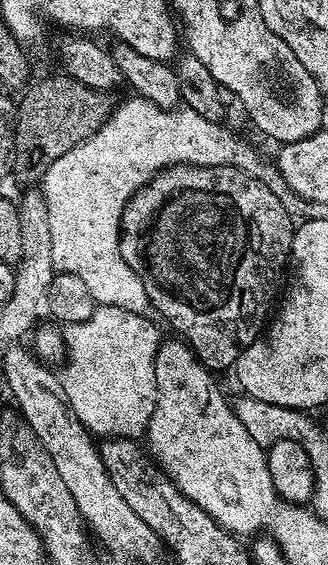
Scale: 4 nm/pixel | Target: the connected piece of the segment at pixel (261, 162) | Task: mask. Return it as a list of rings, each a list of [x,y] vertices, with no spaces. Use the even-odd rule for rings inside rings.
[[[132,96],[132,99],[130,99],[129,102],[124,102],[121,106],[119,103],[119,105],[117,105],[108,115],[108,118],[105,119],[100,130],[94,132],[94,134],[84,143],[78,143],[77,146],[71,148],[65,155],[62,155],[60,159],[54,159],[52,166],[49,167],[43,176],[42,191],[46,202],[46,208],[49,209],[51,247],[53,248],[53,264],[55,269],[66,274],[79,276],[79,278],[85,282],[86,288],[90,288],[90,292],[93,294],[97,304],[126,308],[128,312],[147,315],[149,311],[152,310],[152,302],[146,296],[146,288],[142,284],[142,280],[138,280],[136,273],[128,267],[126,260],[122,260],[122,252],[120,251],[120,217],[133,194],[137,194],[137,192],[142,189],[155,174],[159,174],[161,170],[168,169],[169,166],[232,166],[236,170],[241,170],[246,176],[256,178],[262,184],[266,184],[266,188],[270,188],[270,192],[274,192],[274,196],[278,196],[278,204],[282,204],[282,208],[286,208],[286,212],[293,218],[293,220],[299,219],[301,217],[299,214],[302,199],[298,192],[286,182],[277,167],[273,165],[271,161],[268,163],[266,159],[260,158],[255,148],[252,147],[246,139],[239,138],[234,131],[227,130],[226,127],[227,125],[206,120],[205,117],[200,116],[196,112],[187,108],[163,110],[162,108],[158,108],[158,104],[148,102],[145,98],[139,96]]]

